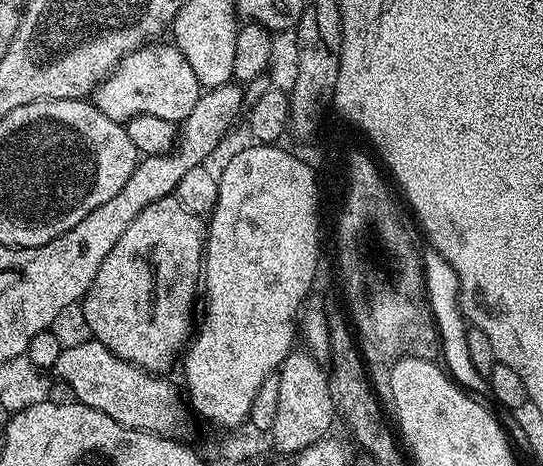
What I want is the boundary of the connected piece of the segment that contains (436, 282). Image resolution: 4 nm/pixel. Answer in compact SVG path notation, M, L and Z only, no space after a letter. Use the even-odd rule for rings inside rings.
M433 249L423 252L423 271L425 273L426 295L429 297L430 308L437 323L440 355L452 380L463 390L482 397L489 392L487 378L472 366L469 358L468 341L466 335L467 324L459 305L459 278L441 254Z

